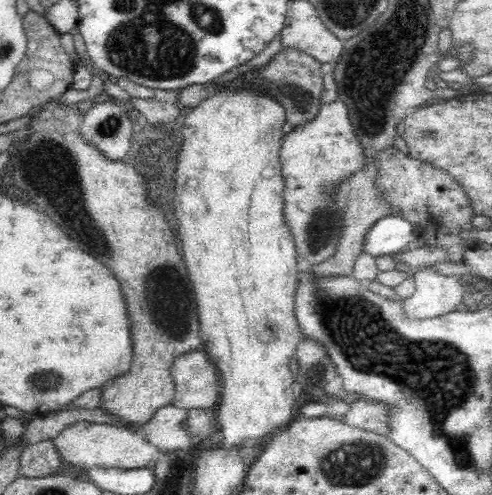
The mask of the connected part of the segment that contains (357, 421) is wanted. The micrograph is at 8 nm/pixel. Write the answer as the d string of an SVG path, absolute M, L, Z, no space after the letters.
M351 400L349 401L349 410L344 415L342 422L362 430L374 431L379 435L388 435L386 407L382 403Z

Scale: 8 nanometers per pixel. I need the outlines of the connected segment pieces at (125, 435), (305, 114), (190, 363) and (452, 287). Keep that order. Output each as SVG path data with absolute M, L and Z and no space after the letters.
M77 421L66 426L54 438L54 447L62 458L74 466L86 468L139 469L151 464L158 455L157 448L141 434L124 427L105 423Z
M284 47L265 66L247 72L231 82L216 85L211 83L189 85L184 89L176 90L177 100L186 108L190 108L190 106L194 108L204 99L222 91L249 88L257 90L258 93L269 94L270 97L274 98L274 101L278 101L284 107L285 120L288 120L292 126L301 126L302 123L310 121L310 118L317 114L320 107L320 98L324 86L324 75L321 65L321 62L306 55L304 51L294 49L294 47L289 47L288 49Z
M204 349L180 354L173 362L171 377L175 382L174 406L215 410L221 397L221 379Z
M424 267L414 271L412 278L416 286L414 295L403 300L403 310L410 318L436 318L470 299L466 296L467 284L454 275L444 276L437 270Z

